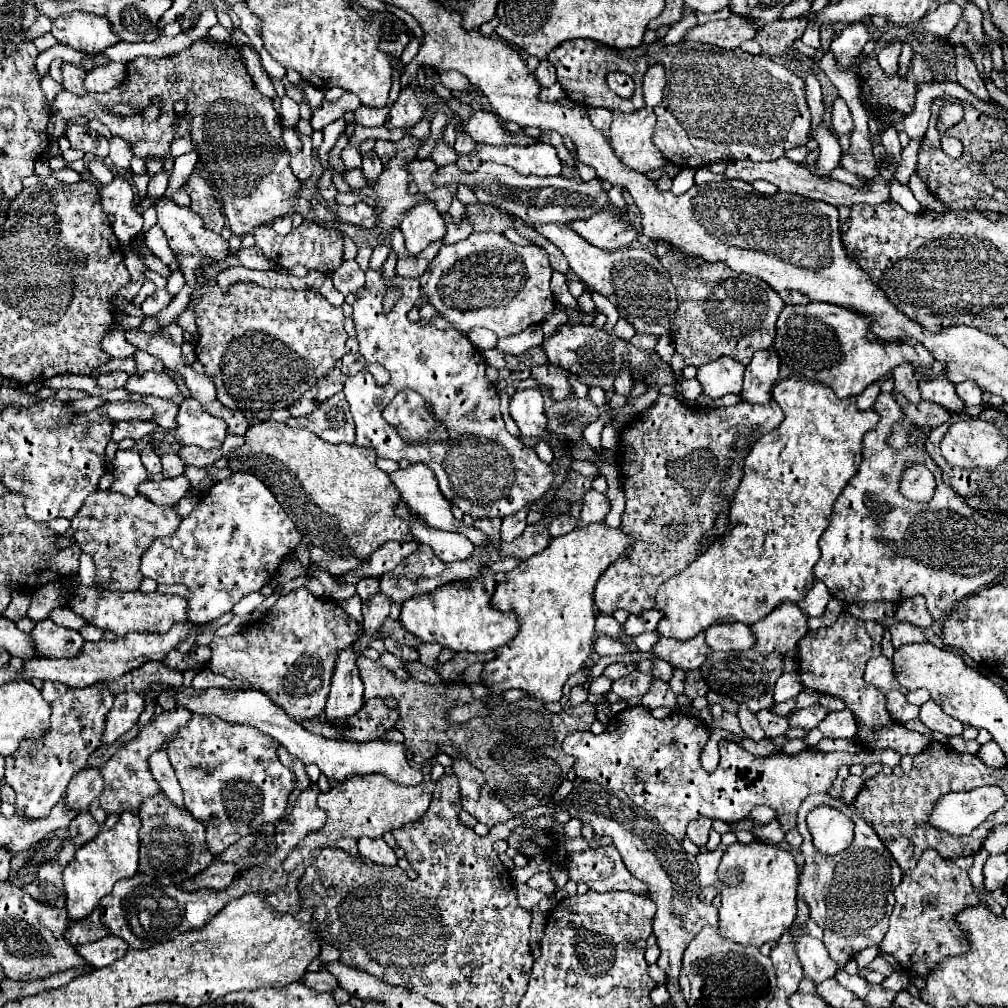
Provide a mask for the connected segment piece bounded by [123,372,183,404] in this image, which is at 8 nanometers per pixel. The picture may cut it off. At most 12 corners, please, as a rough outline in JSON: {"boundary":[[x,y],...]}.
{"boundary":[[165,372],[133,374],[123,386],[127,392],[151,396],[183,394]]}

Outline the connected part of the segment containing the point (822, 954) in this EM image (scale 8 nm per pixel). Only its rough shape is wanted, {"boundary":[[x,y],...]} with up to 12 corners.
{"boundary":[[797,896],[789,934],[795,942],[805,978],[819,984],[835,976],[823,942],[803,930],[809,906]]}

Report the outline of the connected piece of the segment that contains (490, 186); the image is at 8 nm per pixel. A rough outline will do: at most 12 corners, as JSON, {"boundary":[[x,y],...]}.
{"boundary":[[483,162],[441,166],[431,182],[465,184],[527,224],[585,220],[607,209],[600,178],[521,176]]}

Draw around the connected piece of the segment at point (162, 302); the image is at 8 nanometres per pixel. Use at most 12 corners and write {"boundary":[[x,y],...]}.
{"boundary":[[155,290],[143,302],[145,316],[155,316],[171,302],[167,290]]}

